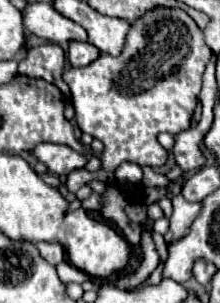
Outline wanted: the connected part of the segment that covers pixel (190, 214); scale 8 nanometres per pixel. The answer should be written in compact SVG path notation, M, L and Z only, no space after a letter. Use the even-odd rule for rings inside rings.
M181 195L173 197L171 227L169 227L169 231L163 235L167 247L169 247L171 243L183 239L183 237L189 233L191 223L193 223L193 221L199 217L199 213L201 213L201 207L203 207L201 201L197 201L197 203L187 203Z

